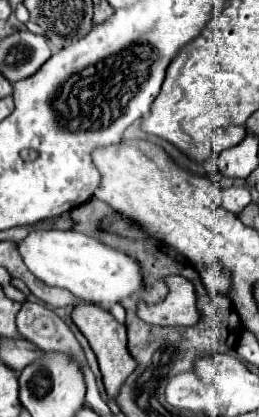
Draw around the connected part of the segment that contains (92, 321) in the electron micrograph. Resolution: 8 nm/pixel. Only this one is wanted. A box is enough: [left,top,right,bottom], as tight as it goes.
[71,304,135,398]

